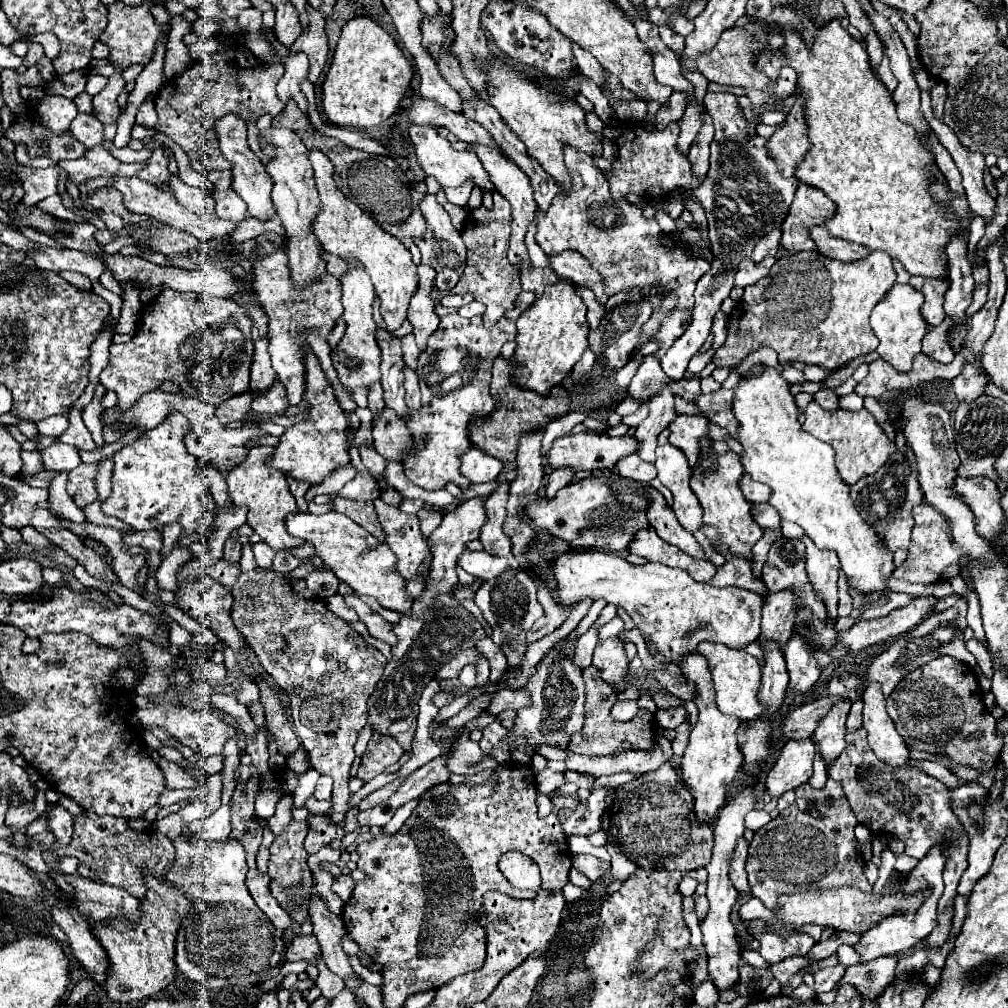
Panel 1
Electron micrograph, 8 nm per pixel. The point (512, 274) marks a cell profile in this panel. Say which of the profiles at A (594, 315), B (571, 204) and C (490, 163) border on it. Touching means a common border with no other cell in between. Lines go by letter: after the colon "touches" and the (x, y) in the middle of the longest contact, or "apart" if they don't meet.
A: apart
B: apart
C: touches (509, 225)

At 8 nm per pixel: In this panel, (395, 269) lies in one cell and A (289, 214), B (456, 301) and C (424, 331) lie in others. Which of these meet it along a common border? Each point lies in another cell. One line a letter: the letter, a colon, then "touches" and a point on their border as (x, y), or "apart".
A: touches (318, 198)
B: apart
C: touches (413, 294)

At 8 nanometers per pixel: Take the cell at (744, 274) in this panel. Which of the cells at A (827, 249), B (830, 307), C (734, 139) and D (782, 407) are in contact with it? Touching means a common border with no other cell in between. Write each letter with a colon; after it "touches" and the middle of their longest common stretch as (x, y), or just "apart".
A: apart
B: touches (763, 276)
C: touches (737, 266)
D: apart

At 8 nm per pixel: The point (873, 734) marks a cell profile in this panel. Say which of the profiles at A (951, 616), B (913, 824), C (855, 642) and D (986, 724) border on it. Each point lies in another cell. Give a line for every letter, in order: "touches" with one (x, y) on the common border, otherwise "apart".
A: touches (879, 686)
B: touches (877, 756)
C: apart
D: touches (894, 725)

